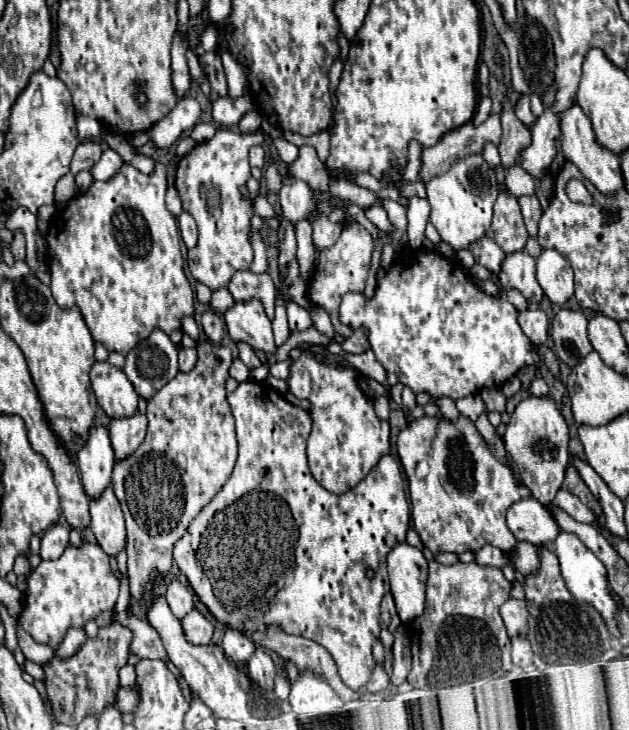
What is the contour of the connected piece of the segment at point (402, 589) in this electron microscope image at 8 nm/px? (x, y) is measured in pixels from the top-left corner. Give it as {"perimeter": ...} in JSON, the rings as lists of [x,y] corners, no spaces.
{"perimeter":[[[401,543],[389,553],[387,565],[391,594],[397,605],[399,619],[403,623],[411,623],[423,613],[425,607],[427,559],[423,557],[421,549]]]}

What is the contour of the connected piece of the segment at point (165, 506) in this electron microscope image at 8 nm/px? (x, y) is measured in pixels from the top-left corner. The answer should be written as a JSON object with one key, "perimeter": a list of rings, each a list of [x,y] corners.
{"perimeter":[[[199,341],[197,345],[197,353],[199,353],[199,361],[195,365],[193,371],[189,373],[177,373],[175,379],[171,379],[161,391],[155,393],[155,397],[147,403],[147,437],[145,441],[139,445],[139,449],[123,459],[123,461],[117,461],[115,467],[113,467],[113,491],[121,503],[121,509],[123,509],[123,515],[125,515],[125,523],[127,523],[127,579],[129,579],[129,595],[131,599],[139,601],[141,595],[145,591],[151,591],[151,589],[157,589],[161,585],[165,585],[165,575],[171,573],[171,565],[173,565],[173,545],[183,537],[183,533],[187,531],[191,519],[195,519],[195,515],[199,515],[199,511],[221,491],[223,483],[229,479],[233,467],[235,467],[235,459],[237,459],[237,439],[235,439],[235,423],[233,423],[233,415],[231,415],[231,409],[229,409],[229,403],[227,403],[227,395],[225,395],[225,381],[229,379],[229,367],[231,367],[231,349],[229,347],[223,347],[223,345],[215,345],[211,341]]]}

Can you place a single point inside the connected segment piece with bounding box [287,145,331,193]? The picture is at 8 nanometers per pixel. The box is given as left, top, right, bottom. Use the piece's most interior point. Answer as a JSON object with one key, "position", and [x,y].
{"position":[307,167]}

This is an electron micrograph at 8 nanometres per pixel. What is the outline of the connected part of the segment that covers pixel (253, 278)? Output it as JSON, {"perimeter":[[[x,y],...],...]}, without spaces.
{"perimeter":[[[237,271],[229,281],[227,289],[231,291],[235,301],[259,299],[265,307],[267,317],[272,321],[275,314],[275,283],[269,273],[255,275],[251,271]]]}

